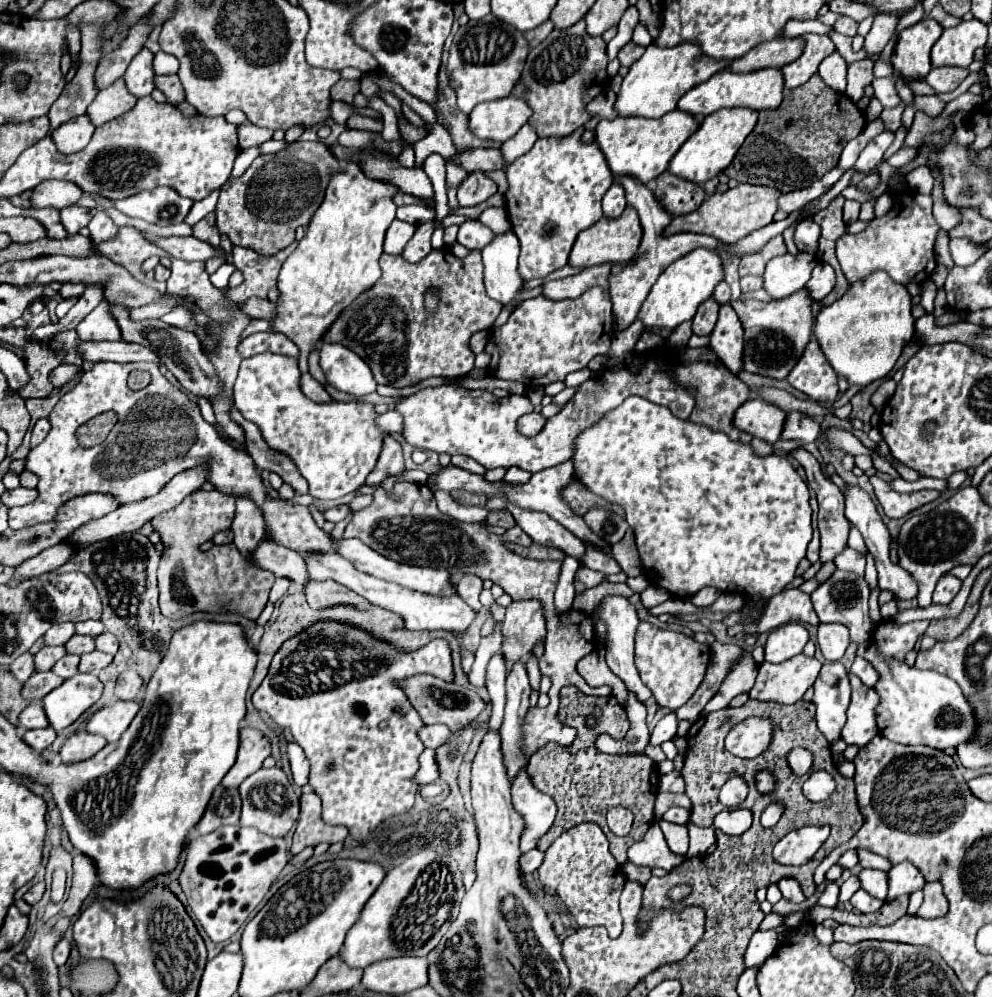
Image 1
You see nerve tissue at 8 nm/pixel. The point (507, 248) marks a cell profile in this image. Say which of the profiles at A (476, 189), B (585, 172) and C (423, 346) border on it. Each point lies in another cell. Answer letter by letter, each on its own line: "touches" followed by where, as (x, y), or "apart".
A: apart
B: touches (518, 254)
C: touches (484, 284)

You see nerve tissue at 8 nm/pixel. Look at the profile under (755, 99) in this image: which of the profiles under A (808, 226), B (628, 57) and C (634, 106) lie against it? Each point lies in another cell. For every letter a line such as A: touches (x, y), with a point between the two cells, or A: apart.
A: apart
B: apart
C: touches (699, 84)

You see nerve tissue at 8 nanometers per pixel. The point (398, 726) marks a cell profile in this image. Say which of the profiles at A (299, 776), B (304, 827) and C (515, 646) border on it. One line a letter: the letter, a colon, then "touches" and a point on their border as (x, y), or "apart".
A: touches (305, 756)
B: touches (329, 824)
C: apart

